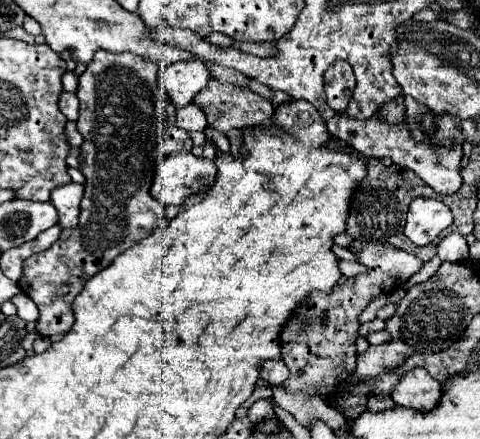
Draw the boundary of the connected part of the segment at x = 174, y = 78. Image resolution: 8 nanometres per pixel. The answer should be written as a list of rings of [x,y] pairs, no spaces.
[[[177,62],[161,70],[161,86],[171,98],[171,102],[181,108],[191,102],[209,82],[209,70],[203,62]]]

